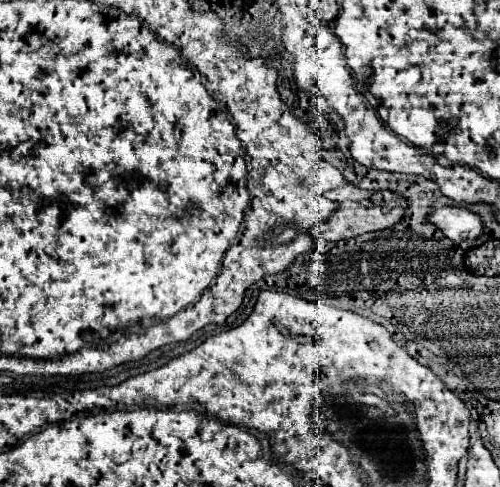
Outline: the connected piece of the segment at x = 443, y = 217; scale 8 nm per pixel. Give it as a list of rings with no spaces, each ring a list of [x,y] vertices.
[[[457,206],[435,208],[429,214],[429,222],[435,224],[435,228],[439,228],[449,240],[475,240],[483,230],[477,214]]]

